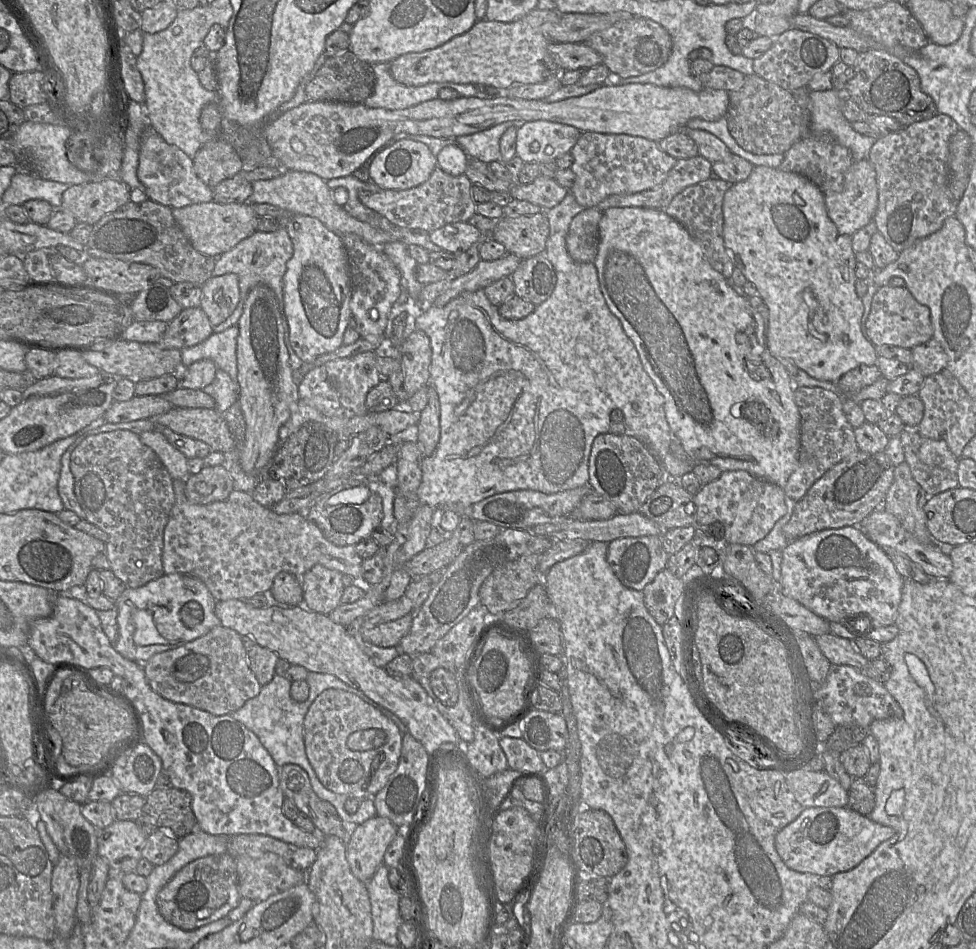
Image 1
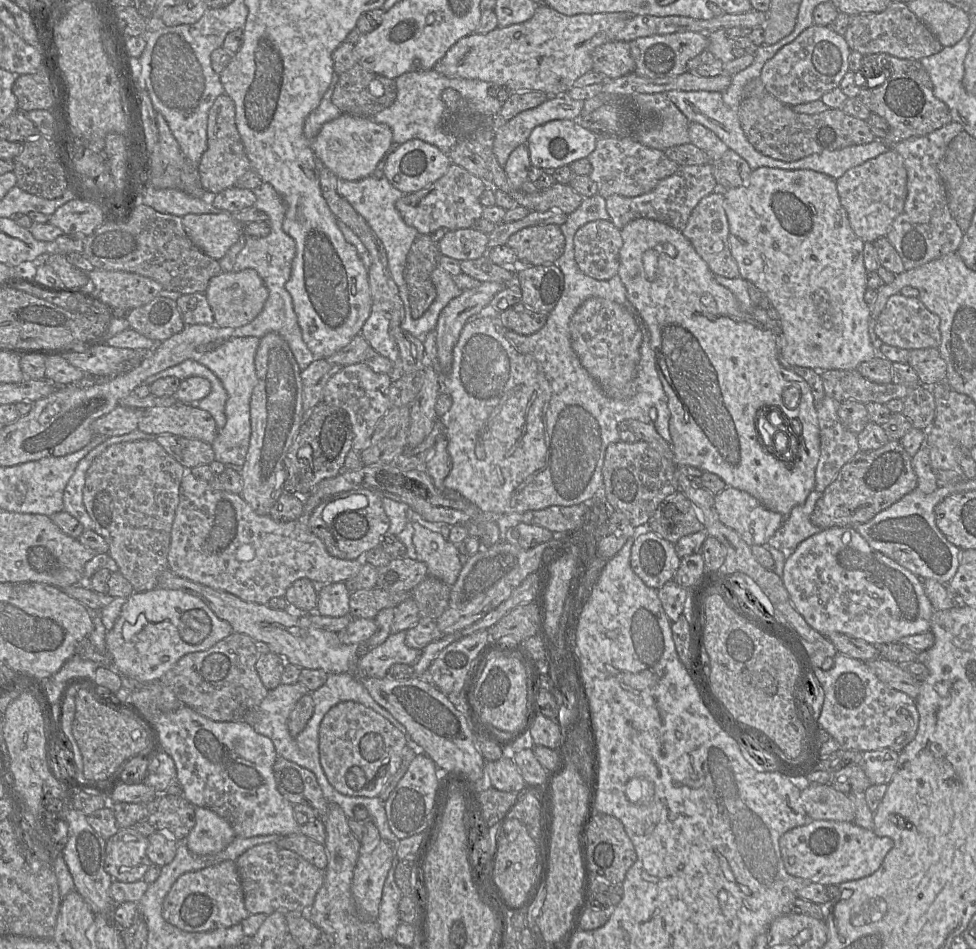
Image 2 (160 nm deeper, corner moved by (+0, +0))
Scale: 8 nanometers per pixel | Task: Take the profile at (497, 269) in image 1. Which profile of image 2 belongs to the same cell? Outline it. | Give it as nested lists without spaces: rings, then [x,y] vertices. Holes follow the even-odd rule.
[[[482,282],[478,287],[462,290],[462,293],[452,299],[441,311],[436,326],[438,374],[447,375],[451,372],[453,363],[453,349],[459,339],[462,329],[473,317],[490,306],[493,297],[504,288],[497,282]]]

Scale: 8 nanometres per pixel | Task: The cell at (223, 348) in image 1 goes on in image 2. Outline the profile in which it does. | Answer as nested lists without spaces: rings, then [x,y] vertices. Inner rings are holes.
[[[233,337],[194,358],[210,369],[227,391],[226,424],[212,443],[212,449],[215,460],[238,470],[245,463],[250,443],[250,399],[257,384],[255,354],[258,345],[257,337]]]

